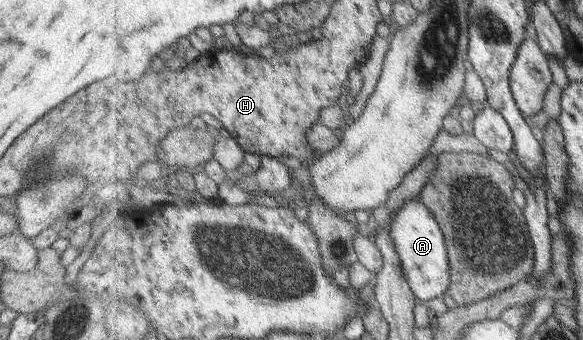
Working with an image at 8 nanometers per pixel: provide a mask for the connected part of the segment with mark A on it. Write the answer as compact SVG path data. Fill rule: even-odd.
M419 197L404 201L392 222L391 236L398 250L405 278L419 302L443 297L451 287L451 263L442 226Z

